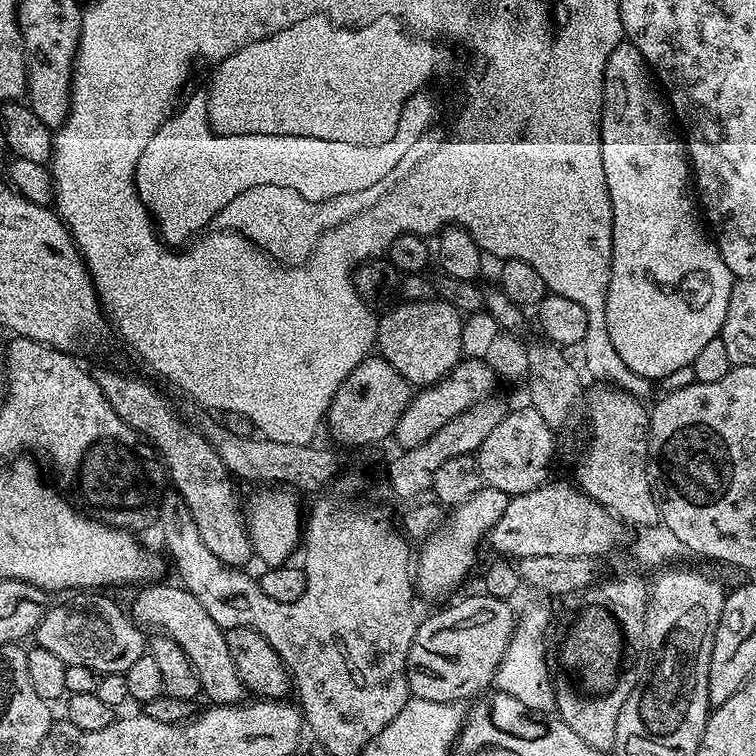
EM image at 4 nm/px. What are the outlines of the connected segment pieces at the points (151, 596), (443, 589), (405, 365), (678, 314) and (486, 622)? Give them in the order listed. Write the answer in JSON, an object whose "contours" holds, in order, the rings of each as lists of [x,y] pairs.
{"contours":[[[[153,582],[137,591],[140,593],[133,598],[132,608],[130,607],[130,615],[133,621],[148,630],[156,628],[152,630],[159,630],[174,642],[178,642],[178,646],[182,646],[186,658],[192,663],[192,668],[196,672],[201,693],[205,697],[208,695],[212,699],[209,701],[213,705],[241,703],[245,699],[246,689],[242,678],[238,678],[238,670],[234,670],[234,658],[230,658],[230,646],[226,646],[226,638],[224,637],[225,629],[220,628],[218,622],[214,622],[214,618],[210,618],[210,614],[206,614],[202,602],[198,602],[198,598],[194,598],[194,594],[190,594],[179,583],[164,583]]],[[[481,486],[468,500],[453,507],[449,516],[447,513],[436,529],[424,537],[419,545],[420,557],[414,560],[414,584],[423,599],[425,596],[428,600],[440,600],[450,595],[471,574],[480,543],[485,543],[489,530],[502,518],[509,499],[502,490]]],[[[408,298],[405,304],[399,304],[389,307],[379,317],[375,347],[379,355],[390,362],[390,366],[394,366],[398,374],[402,374],[402,378],[406,378],[408,384],[436,384],[442,377],[449,376],[456,363],[464,356],[462,326],[465,317],[455,304],[443,298],[422,301]]],[[[621,42],[607,58],[600,137],[602,170],[606,170],[612,203],[612,273],[606,294],[606,326],[618,358],[640,376],[659,382],[663,376],[685,371],[706,342],[719,337],[734,277],[722,262],[709,229],[704,229],[690,179],[688,150],[669,101],[654,83],[644,55],[631,42]]],[[[487,594],[479,595],[468,596],[465,600],[434,613],[429,620],[421,619],[417,623],[414,642],[410,642],[408,655],[408,691],[415,699],[447,704],[468,702],[479,697],[487,689],[484,687],[495,681],[498,666],[516,632],[518,616],[517,613],[512,613],[508,600],[499,600],[497,596]]]]}

